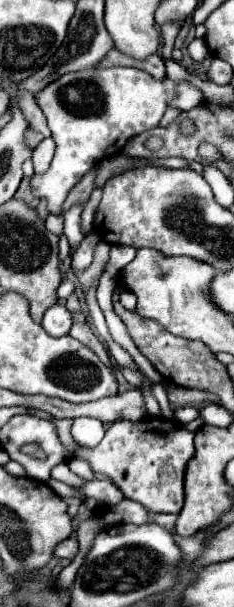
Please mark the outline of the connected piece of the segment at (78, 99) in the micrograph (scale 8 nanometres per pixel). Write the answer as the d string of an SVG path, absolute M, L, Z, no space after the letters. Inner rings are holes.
M85 68L71 72L51 82L37 94L37 104L47 116L51 136L55 140L55 156L45 174L31 178L31 188L37 198L47 198L49 212L61 216L63 202L71 188L95 168L103 156L113 156L123 150L125 142L145 130L157 128L167 108L191 110L203 102L203 90L187 80L155 80L151 74L139 68Z

